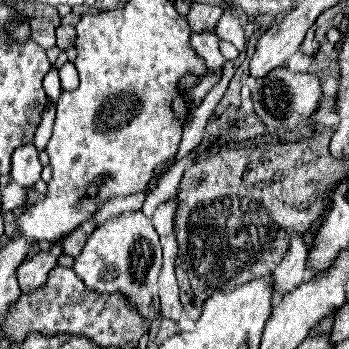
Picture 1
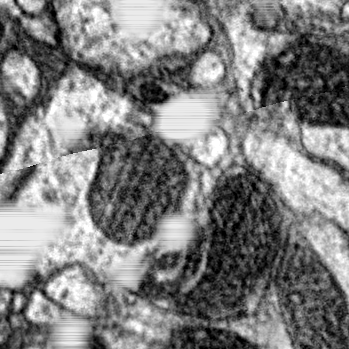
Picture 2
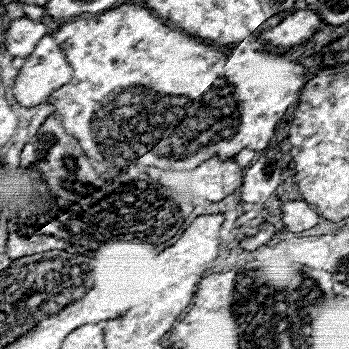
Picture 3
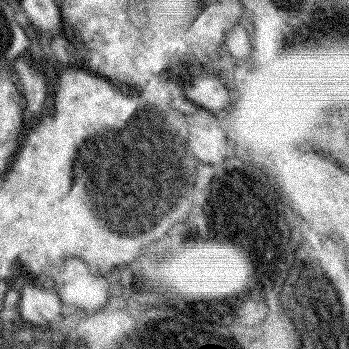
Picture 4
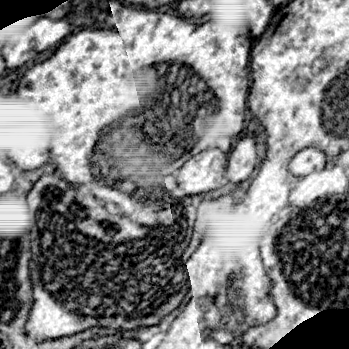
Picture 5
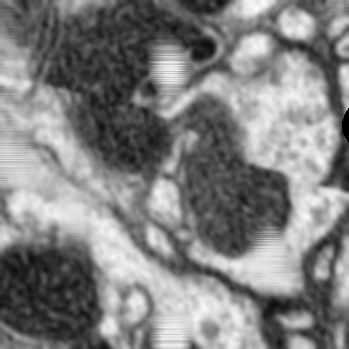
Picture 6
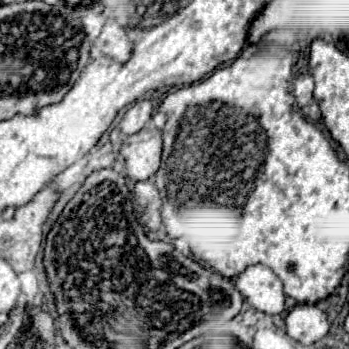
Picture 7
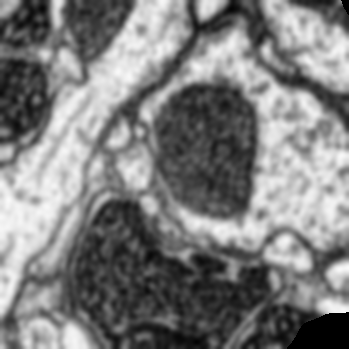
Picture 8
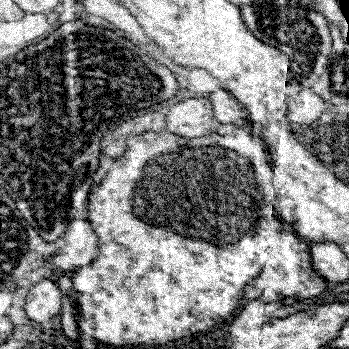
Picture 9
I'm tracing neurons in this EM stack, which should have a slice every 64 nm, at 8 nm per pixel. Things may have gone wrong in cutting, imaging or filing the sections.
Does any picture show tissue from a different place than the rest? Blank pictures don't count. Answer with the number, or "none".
1

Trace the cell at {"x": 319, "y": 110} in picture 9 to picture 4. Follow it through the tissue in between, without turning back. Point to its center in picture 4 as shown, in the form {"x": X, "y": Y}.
{"x": 238, "y": 44}

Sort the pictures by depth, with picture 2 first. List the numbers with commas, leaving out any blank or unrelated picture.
2, 3, 4, 5, 6, 7, 8, 9

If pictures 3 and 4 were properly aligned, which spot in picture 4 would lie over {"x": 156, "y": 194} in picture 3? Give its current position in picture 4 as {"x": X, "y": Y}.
{"x": 217, "y": 193}

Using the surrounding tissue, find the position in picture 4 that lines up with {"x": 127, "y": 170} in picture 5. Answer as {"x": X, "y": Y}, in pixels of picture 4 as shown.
{"x": 146, "y": 203}

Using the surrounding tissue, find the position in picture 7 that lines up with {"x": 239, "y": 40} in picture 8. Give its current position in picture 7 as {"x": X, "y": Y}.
{"x": 279, "y": 69}

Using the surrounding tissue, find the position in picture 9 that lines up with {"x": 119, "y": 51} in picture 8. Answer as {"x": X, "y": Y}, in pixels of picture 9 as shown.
{"x": 302, "y": 164}

